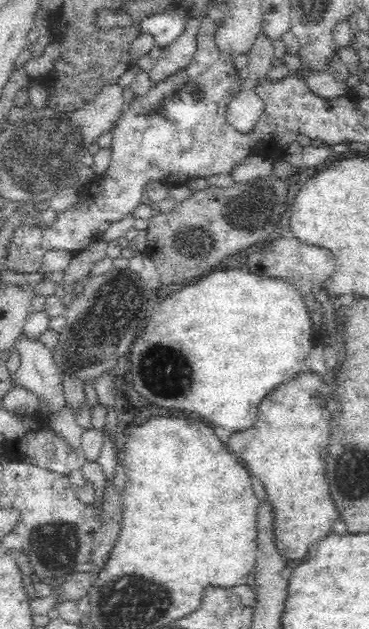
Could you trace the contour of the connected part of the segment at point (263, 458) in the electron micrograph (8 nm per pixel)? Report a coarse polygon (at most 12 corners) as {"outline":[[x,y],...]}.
{"outline":[[314,371],[278,385],[230,452],[262,479],[274,541],[304,559],[342,521]]}

